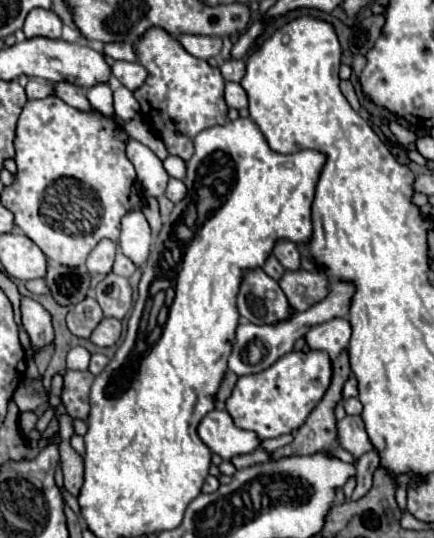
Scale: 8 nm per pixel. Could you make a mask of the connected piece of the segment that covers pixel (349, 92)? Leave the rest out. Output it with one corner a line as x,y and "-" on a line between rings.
343,80
343,82
341,82
341,92
343,92
343,96
349,100
349,104
353,106
353,110
359,110
359,108
361,108
359,98
357,98
357,94
355,94
355,88
353,88
353,84
351,84
349,80

